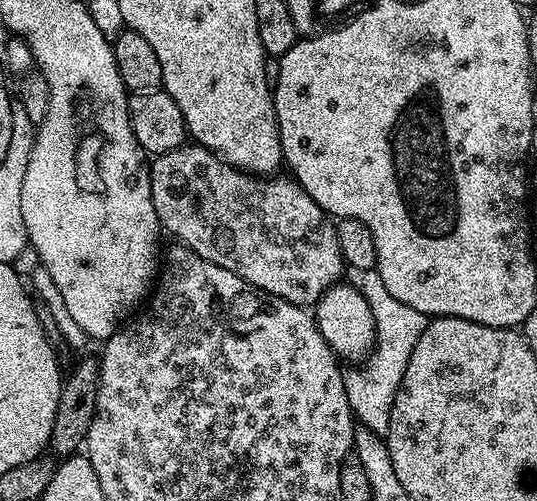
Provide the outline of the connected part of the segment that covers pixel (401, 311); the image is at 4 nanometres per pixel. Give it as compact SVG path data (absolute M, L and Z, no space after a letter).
M377 269L357 271L356 278L356 287L368 302L372 319L375 320L375 338L373 349L364 364L357 367L359 370L345 371L344 388L350 412L355 419L374 434L385 435L386 429L390 427L390 409L394 397L400 388L400 380L404 380L404 368L408 368L412 348L416 348L428 318L416 312L416 308L400 304L400 300L396 300L396 296L384 288L384 280L380 280Z

